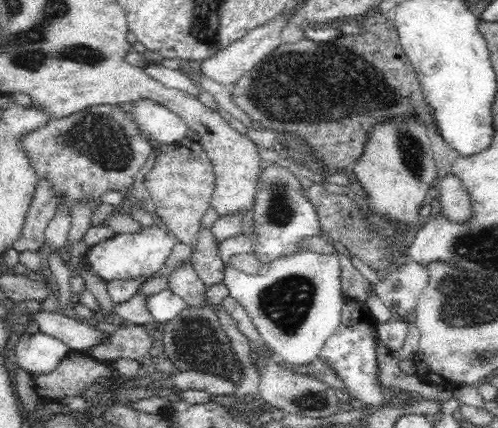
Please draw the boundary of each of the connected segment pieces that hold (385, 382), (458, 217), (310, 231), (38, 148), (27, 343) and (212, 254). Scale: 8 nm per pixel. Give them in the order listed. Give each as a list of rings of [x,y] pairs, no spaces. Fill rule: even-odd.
[[[377,336],[378,382],[382,388],[388,387],[396,392],[417,393],[423,398],[438,398],[447,401],[453,396],[455,386],[430,386],[422,382],[417,374],[404,374],[398,366],[399,359],[390,351]]]
[[[454,173],[445,175],[435,183],[435,186],[439,190],[438,198],[440,198],[443,210],[440,216],[462,222],[472,214],[468,191],[460,178],[456,177]]]
[[[270,164],[264,170],[260,170],[258,194],[254,202],[254,230],[258,234],[254,252],[262,265],[272,264],[278,257],[288,257],[301,252],[298,242],[304,238],[324,237],[318,215],[312,203],[304,196],[306,184],[304,180],[292,175],[288,169],[284,170],[276,164]]]
[[[117,105],[89,106],[64,118],[51,118],[42,127],[23,135],[19,147],[27,154],[35,176],[51,181],[55,200],[58,202],[63,192],[69,206],[84,196],[101,202],[106,190],[126,192],[132,188],[132,176],[153,151],[129,115]]]
[[[38,331],[18,336],[14,352],[17,365],[28,374],[52,372],[70,348],[61,340]]]
[[[199,226],[199,241],[191,256],[191,263],[198,276],[204,280],[206,287],[223,283],[225,276],[224,263],[218,254],[212,227]]]

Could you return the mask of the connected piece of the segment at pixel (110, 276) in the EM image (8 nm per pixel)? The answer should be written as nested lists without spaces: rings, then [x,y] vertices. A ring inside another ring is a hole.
[[[155,224],[144,226],[138,232],[120,233],[117,231],[112,238],[90,246],[82,257],[82,261],[106,284],[138,277],[144,277],[146,280],[164,266],[166,258],[170,256],[172,248],[176,244],[175,239],[169,230],[164,231]]]

